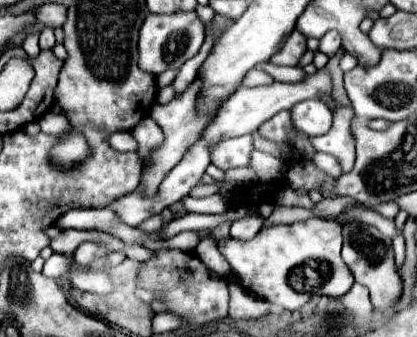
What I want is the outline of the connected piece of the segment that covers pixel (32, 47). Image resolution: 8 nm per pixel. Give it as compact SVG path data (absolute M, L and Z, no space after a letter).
M30 32L30 34L24 38L24 44L22 44L22 48L26 50L26 54L28 54L30 58L34 58L34 56L40 52L40 48L38 48L38 34Z

